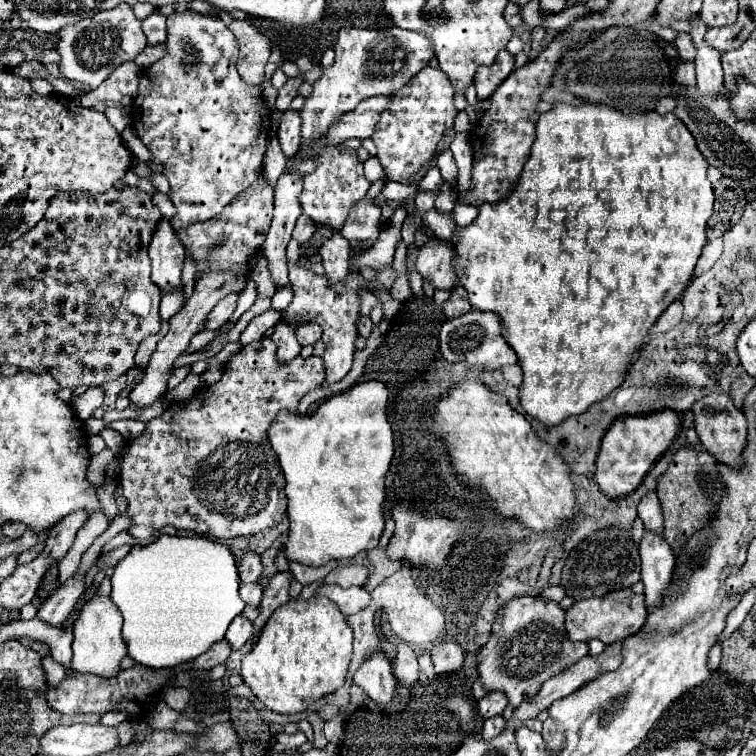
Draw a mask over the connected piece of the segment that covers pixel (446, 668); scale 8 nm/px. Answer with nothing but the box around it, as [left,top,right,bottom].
[432,641,464,675]

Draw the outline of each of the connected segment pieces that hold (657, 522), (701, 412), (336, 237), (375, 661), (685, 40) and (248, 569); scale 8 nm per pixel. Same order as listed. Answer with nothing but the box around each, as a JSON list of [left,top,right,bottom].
[[638,491,662,533],[692,393,746,467],[320,233,350,283],[354,651,396,703],[674,33,696,61],[238,553,262,583]]

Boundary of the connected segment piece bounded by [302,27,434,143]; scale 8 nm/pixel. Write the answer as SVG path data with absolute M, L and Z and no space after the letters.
M400 27L340 29L334 53L336 61L324 69L320 81L314 85L312 95L302 107L302 143L324 135L326 127L332 121L336 121L342 113L354 109L360 101L378 95L392 95L420 69L424 69L434 55L428 37Z

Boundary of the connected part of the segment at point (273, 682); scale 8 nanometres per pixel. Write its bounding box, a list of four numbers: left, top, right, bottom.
[240,595,352,713]

